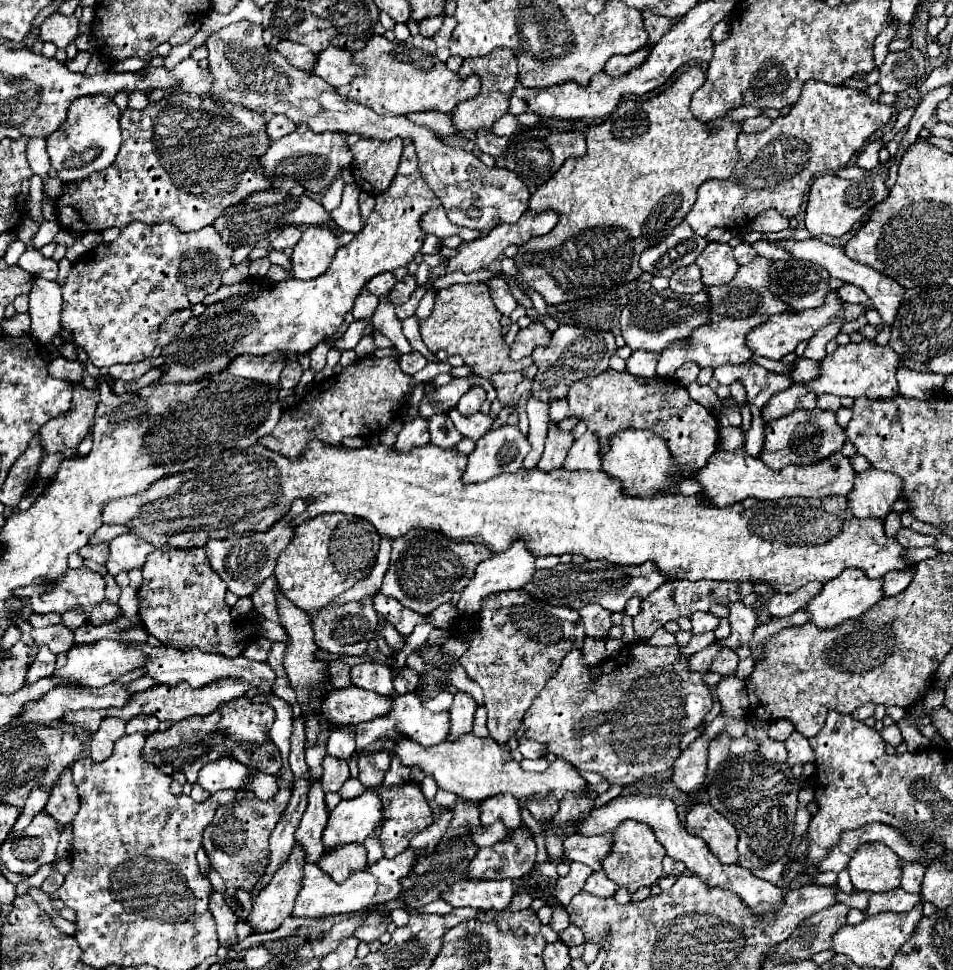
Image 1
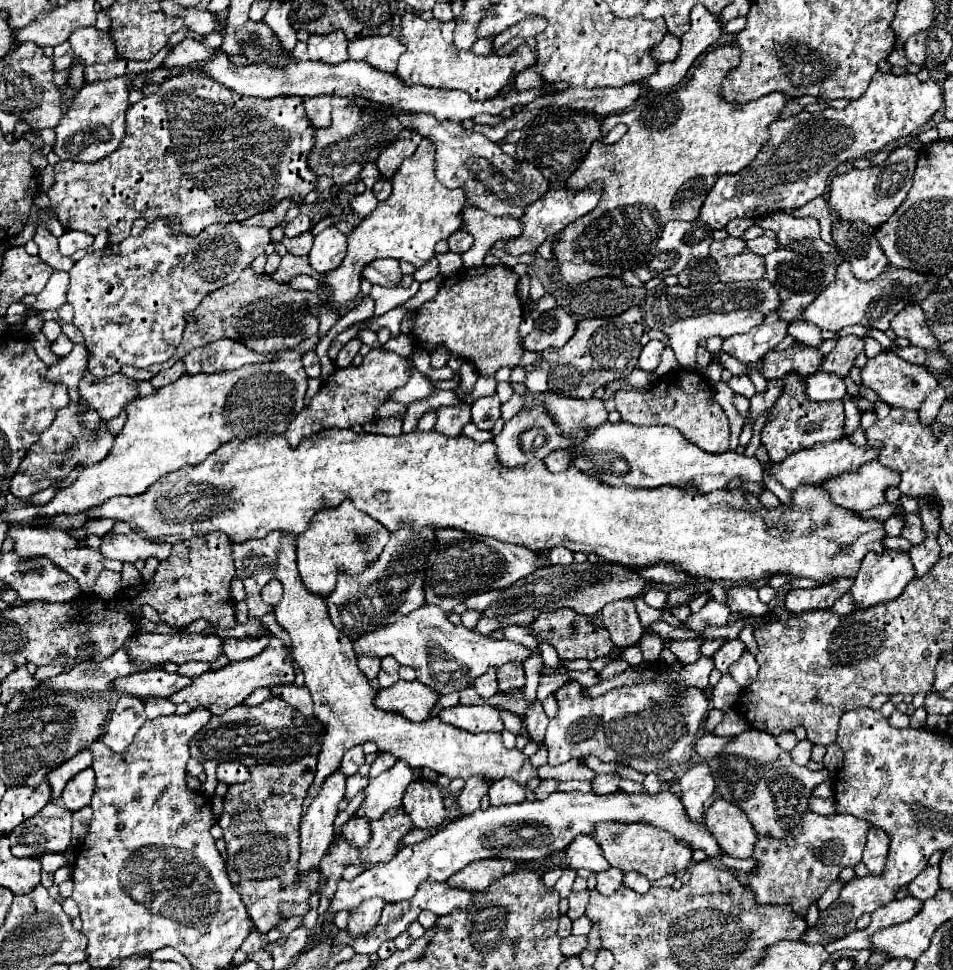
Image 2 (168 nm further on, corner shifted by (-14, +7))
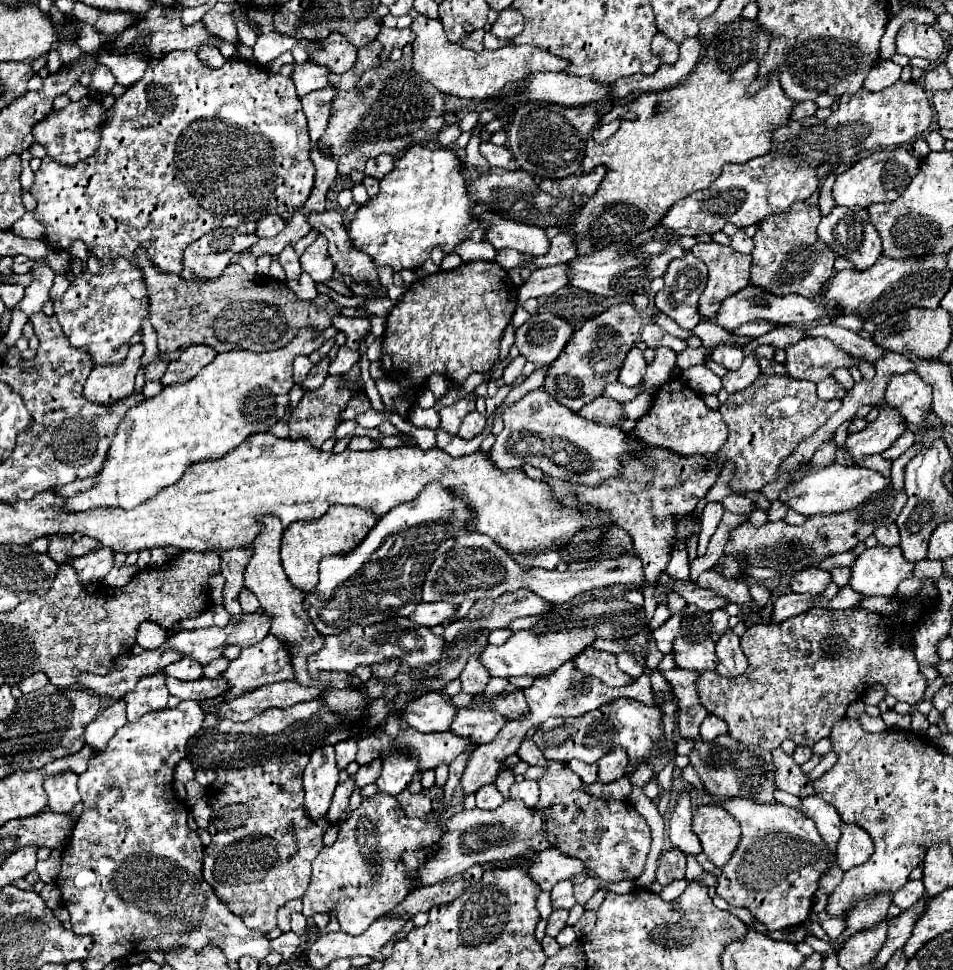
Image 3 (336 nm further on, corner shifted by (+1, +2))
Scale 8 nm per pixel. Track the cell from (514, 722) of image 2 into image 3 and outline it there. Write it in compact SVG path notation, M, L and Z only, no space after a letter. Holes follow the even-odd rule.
M530 736L520 744L518 758L532 766L548 766L548 772L538 782L540 802L536 804L536 810L542 810L548 816L548 842L554 848L580 858L592 874L606 882L634 880L644 872L652 838L646 820L630 802L608 802L588 796L582 788L582 780L566 764L544 760Z

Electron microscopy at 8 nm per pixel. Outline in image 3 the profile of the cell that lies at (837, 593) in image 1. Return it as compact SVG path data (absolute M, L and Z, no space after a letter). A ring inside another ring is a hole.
M876 546L864 550L852 564L848 586L862 596L888 596L896 594L898 584L908 578L914 564L902 558L902 550Z

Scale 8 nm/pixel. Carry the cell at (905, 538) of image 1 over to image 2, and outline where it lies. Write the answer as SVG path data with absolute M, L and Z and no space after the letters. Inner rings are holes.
M907 513L903 517L905 525L901 529L901 537L905 537L907 541L911 541L913 545L919 545L919 541L923 541L923 529L921 529L921 519L915 513Z

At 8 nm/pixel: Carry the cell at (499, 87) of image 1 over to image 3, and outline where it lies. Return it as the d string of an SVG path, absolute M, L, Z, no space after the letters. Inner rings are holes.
M502 10L498 20L492 24L490 32L496 36L496 38L508 38L512 40L514 36L520 34L520 30L524 30L524 20L522 20L522 14L516 12L516 10Z

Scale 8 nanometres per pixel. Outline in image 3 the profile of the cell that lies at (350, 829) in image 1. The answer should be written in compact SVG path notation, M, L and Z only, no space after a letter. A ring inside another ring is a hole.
M392 754L386 760L382 760L382 774L374 782L378 792L386 792L390 796L396 796L398 792L406 790L414 772L418 770L416 758Z

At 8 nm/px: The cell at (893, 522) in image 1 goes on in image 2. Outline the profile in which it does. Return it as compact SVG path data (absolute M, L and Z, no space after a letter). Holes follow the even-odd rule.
M891 515L885 521L885 533L887 535L899 535L901 533L901 527L903 527L903 517L899 517L899 515Z

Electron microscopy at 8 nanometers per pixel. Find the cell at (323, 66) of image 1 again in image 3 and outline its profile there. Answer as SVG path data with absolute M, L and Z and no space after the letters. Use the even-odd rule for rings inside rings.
M382 28L380 30L380 34L374 38L374 42L380 42L382 44L382 54L378 56L380 58L380 64L384 64L384 62L390 62L390 52L394 50L394 48L404 48L406 44L410 44L414 40L414 32L410 30L410 28L402 28L402 30L398 30L398 28Z

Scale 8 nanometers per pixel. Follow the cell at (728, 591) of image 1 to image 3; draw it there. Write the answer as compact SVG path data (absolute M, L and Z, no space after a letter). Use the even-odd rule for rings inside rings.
M810 568L804 570L800 574L796 574L796 592L806 592L806 594L822 594L824 588L832 582L830 574L818 568Z

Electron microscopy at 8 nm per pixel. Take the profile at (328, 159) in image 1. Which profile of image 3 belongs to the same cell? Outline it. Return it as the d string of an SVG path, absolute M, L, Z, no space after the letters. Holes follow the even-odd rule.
M410 46L404 48L404 56L398 62L366 70L358 86L358 90L340 92L332 100L330 122L320 140L320 146L328 150L326 154L336 158L340 176L348 176L352 170L364 172L364 164L378 154L398 156L408 146L424 142L444 126L444 110L440 106L446 94L440 94L430 82L424 82L410 70Z

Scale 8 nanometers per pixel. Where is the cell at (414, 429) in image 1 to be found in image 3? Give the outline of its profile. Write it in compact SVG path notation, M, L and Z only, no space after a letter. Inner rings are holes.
M468 394L466 398L458 400L456 404L440 410L440 428L448 434L458 434L458 428L468 412L474 410L474 394Z

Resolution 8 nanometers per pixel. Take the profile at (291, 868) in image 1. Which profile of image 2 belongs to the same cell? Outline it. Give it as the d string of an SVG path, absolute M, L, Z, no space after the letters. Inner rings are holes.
M335 771L325 779L301 821L301 859L299 859L301 875L307 875L313 865L319 865L319 861L327 853L333 841L337 805L343 797L345 775L341 771Z

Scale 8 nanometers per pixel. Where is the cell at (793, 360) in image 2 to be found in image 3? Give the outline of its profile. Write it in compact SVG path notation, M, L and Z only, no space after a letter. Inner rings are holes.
M804 338L786 348L786 370L792 378L820 382L836 368L856 366L860 360L836 348L828 338Z

